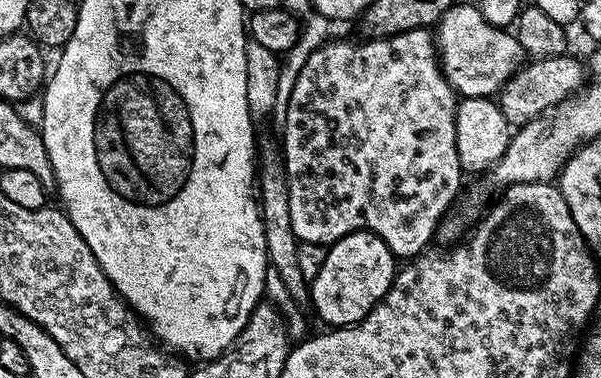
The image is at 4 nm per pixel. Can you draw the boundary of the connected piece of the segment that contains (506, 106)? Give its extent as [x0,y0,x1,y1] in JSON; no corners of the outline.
[498,52,585,128]

